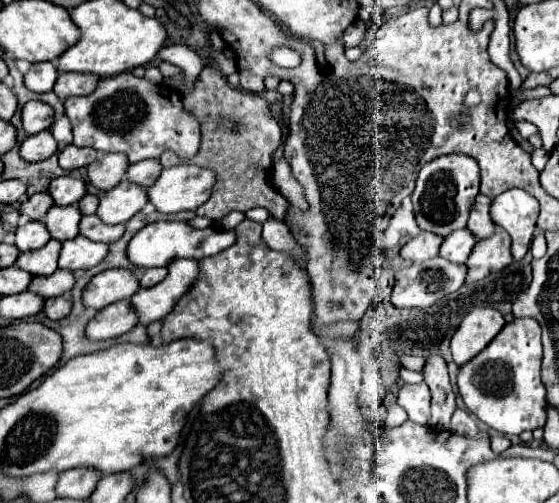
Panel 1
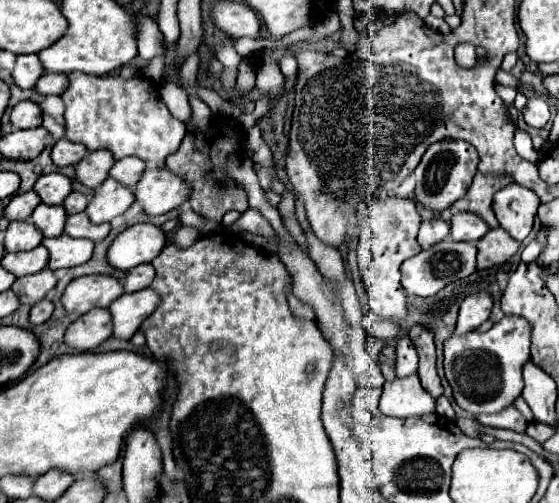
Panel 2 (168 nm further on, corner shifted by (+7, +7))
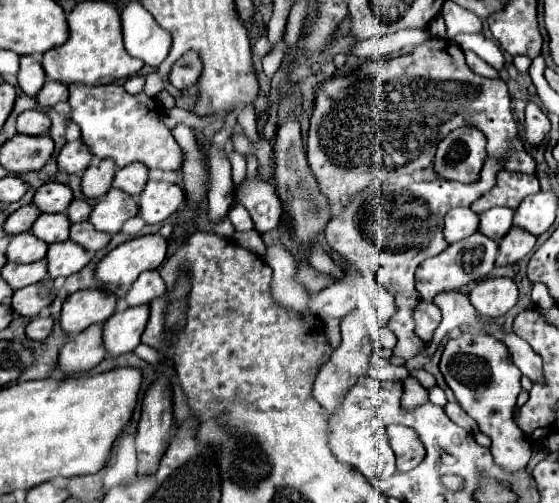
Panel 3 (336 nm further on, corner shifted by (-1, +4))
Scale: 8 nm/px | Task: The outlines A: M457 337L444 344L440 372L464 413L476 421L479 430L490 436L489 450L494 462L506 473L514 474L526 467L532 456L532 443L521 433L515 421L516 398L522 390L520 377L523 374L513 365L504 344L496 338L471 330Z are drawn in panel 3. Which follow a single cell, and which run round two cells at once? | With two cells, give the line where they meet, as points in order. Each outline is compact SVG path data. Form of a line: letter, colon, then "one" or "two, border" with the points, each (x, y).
A: one

